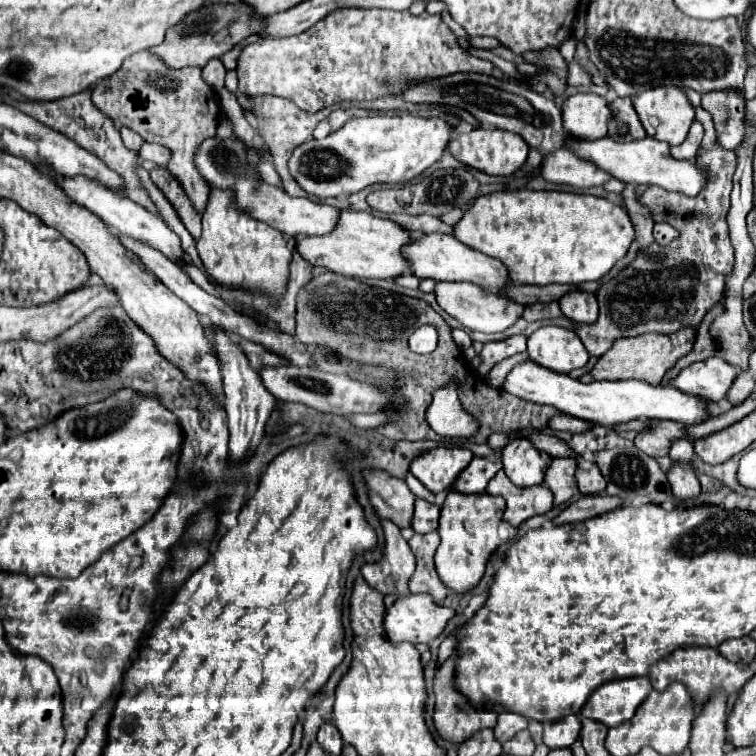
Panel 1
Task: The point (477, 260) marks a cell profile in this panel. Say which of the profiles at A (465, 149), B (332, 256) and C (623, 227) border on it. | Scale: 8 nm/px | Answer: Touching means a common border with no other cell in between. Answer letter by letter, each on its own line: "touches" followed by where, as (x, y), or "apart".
A: apart
B: touches (407, 255)
C: touches (485, 254)

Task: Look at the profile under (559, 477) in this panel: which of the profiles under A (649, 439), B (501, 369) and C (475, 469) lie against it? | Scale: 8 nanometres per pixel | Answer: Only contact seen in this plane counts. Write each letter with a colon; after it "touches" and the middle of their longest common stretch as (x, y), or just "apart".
A: apart
B: apart
C: apart

